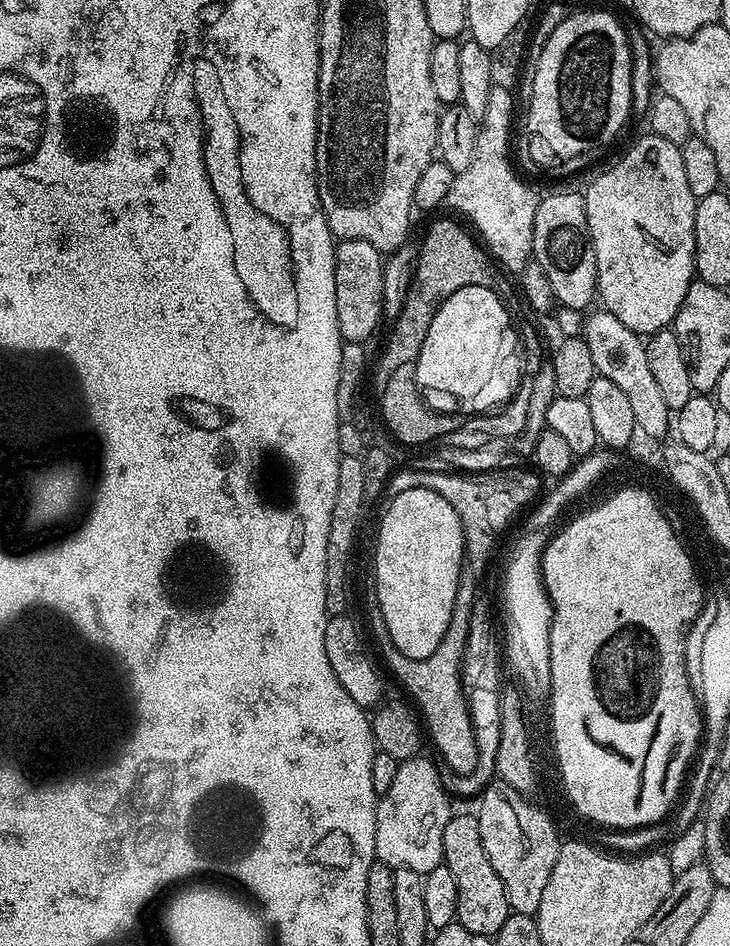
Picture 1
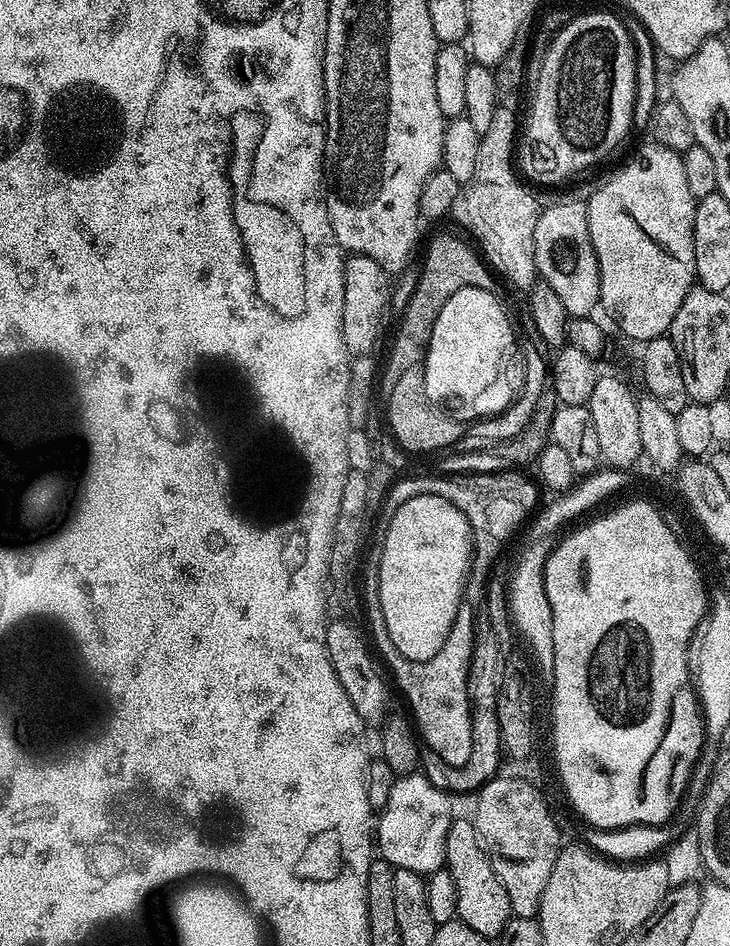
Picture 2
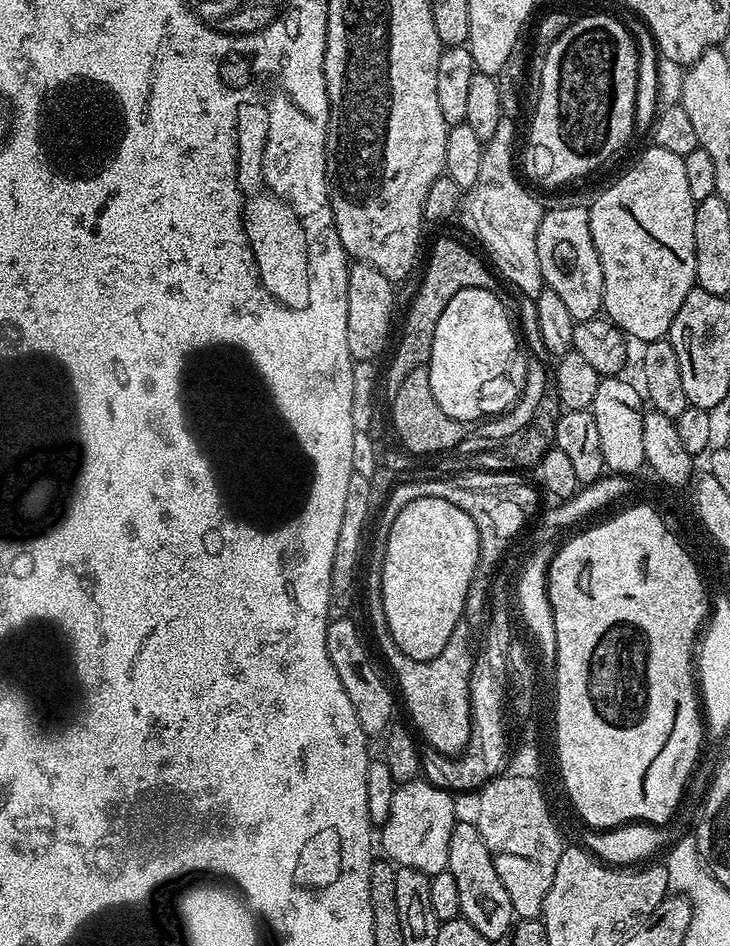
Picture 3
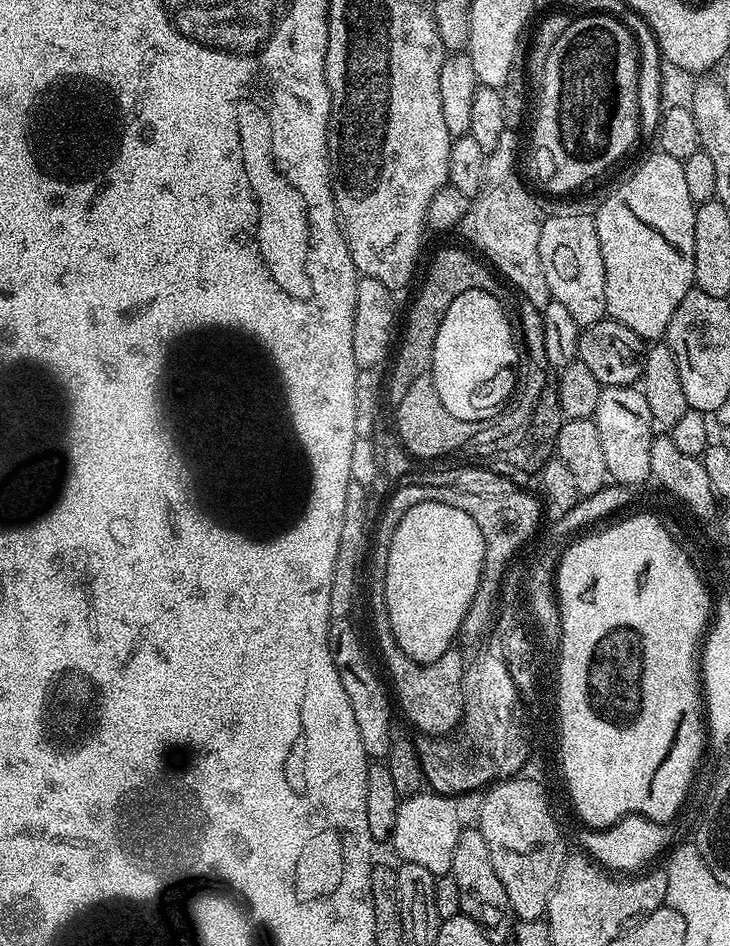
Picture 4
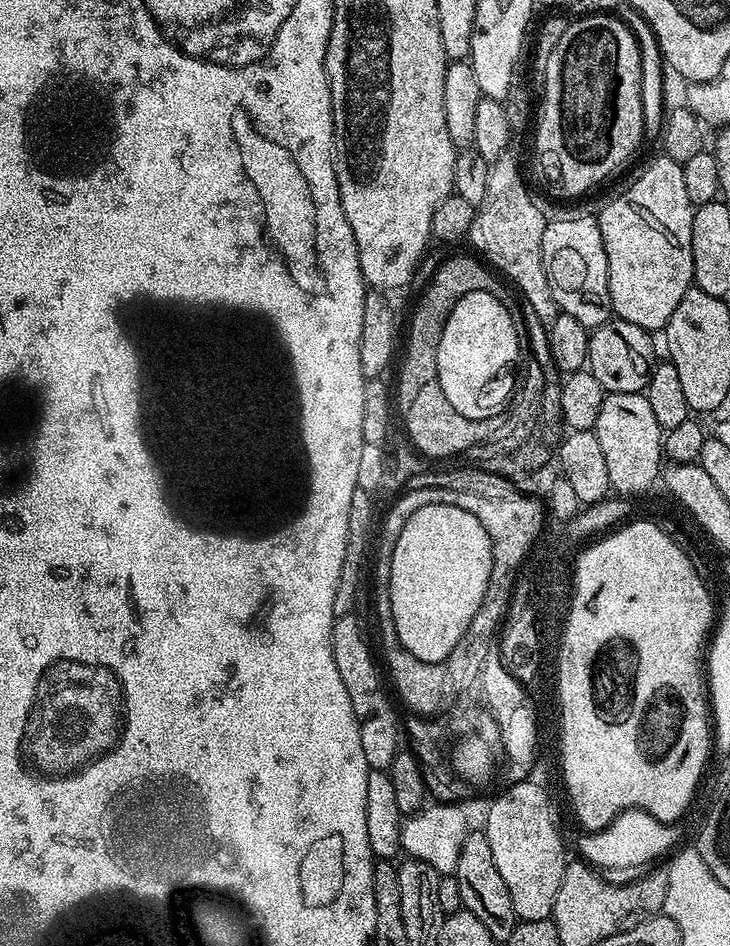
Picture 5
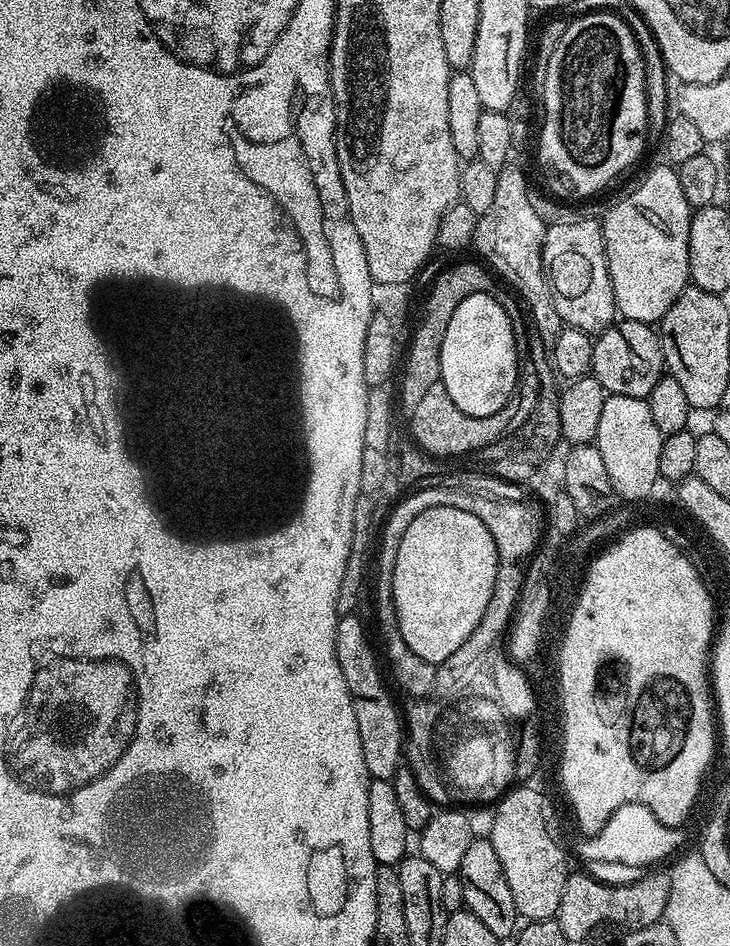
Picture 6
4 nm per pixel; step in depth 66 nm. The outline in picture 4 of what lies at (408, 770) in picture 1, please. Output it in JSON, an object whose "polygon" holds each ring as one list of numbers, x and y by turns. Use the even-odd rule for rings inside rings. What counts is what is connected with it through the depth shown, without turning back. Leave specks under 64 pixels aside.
{"polygon":[[421,790,400,801,398,818,394,822,390,847,403,863,426,866,436,877,447,876,452,871,454,846,458,846,458,834,462,827,460,808,450,796,442,796,431,790]]}

